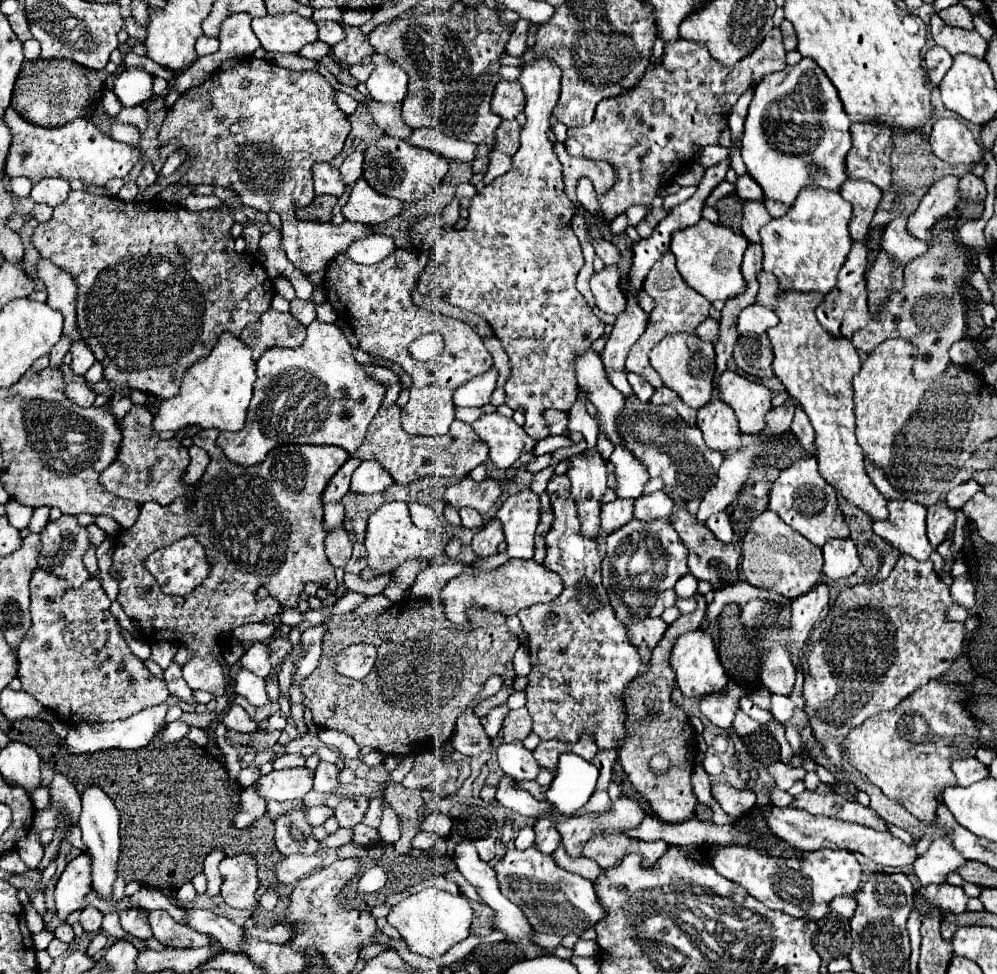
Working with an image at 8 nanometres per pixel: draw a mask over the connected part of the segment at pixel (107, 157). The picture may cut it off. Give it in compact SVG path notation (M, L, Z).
M13 108L5 110L5 124L11 128L11 148L5 158L5 174L9 178L25 176L33 184L43 178L65 178L65 180L83 180L95 186L103 186L111 178L125 178L143 154L135 146L117 142L97 128L91 128L91 122L77 118L59 128L43 128L23 120Z

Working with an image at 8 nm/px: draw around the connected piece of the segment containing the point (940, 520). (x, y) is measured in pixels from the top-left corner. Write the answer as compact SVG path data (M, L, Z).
M937 502L927 508L927 538L931 546L939 546L943 540L953 536L955 528L955 512L947 508L945 502Z

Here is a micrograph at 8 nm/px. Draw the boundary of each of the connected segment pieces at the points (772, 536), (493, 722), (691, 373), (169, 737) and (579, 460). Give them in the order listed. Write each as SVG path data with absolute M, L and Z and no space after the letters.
M765 510L753 520L749 532L743 536L741 550L743 550L741 572L745 574L745 580L751 586L773 590L789 600L807 594L823 580L821 548L807 542L791 526L781 522L781 518L771 510Z
M505 704L491 708L491 710L489 710L489 714L481 718L481 724L483 724L485 732L487 732L487 734L495 734L495 736L497 736L497 732L501 730L501 722L503 722L503 718L505 718L505 714L507 714L507 712L509 712L509 708L507 708Z
M671 334L663 338L649 354L651 366L659 372L663 384L677 392L677 396L691 408L699 410L713 396L715 350L713 344L699 340L695 334Z
M175 720L175 722L167 724L167 728L163 730L163 734L161 734L161 742L165 742L165 744L177 742L177 740L181 740L181 738L187 734L187 730L189 730L187 724L183 724L181 720Z
M599 450L583 452L579 456L571 456L571 466L567 476L571 480L571 494L575 496L579 508L581 530L585 536L599 536L599 500L607 490L607 468Z

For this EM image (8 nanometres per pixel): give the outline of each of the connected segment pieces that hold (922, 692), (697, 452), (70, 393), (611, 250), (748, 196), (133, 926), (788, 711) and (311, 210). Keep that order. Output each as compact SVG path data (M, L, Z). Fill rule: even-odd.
M931 680L895 710L867 718L861 726L853 728L845 740L851 762L881 788L885 796L899 802L919 820L933 822L939 806L935 792L955 786L951 762L971 758L979 748L979 730L965 710L965 696L965 688Z
M635 396L625 398L621 438L625 438L625 448L647 466L651 478L663 478L665 486L677 492L681 500L703 496L705 490L717 482L715 474L723 462L721 452L707 448L701 430L681 420L671 406L653 406L653 402L641 402ZM709 474L713 474L713 480Z
M75 382L75 384L67 384L67 390L65 390L67 398L71 398L75 404L79 406L91 406L93 404L93 398L95 398L95 392L83 382Z
M599 240L599 242L593 242L593 246L595 246L595 252L603 260L605 266L617 266L617 262L619 262L619 250L611 242Z
M743 174L737 178L737 194L743 198L743 200L761 200L763 194L761 194L761 188L757 186L757 182L753 182L753 178L749 178L749 174Z
M121 910L119 912L119 920L121 920L121 928L135 936L135 938L151 938L151 928L149 928L149 922L145 920L145 916L141 916L139 910Z
M771 696L771 712L779 722L789 722L791 716L795 714L795 702L785 696Z
M315 196L315 200L307 208L299 208L295 212L297 220L315 220L315 222L331 222L331 210L335 208L335 196Z

